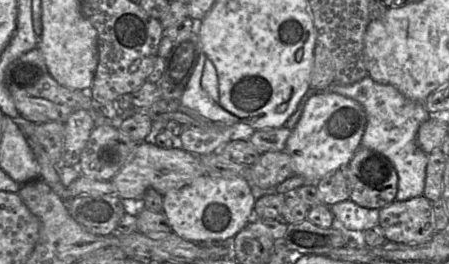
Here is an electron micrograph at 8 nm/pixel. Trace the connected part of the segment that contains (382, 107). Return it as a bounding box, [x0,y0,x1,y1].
[284,76,433,201]

